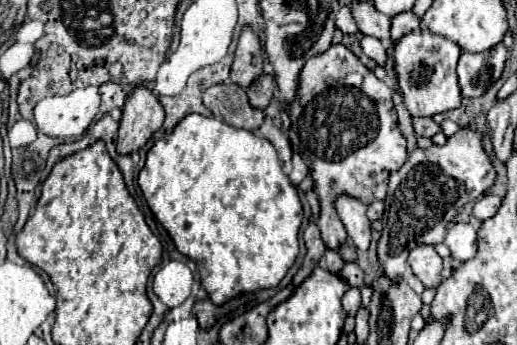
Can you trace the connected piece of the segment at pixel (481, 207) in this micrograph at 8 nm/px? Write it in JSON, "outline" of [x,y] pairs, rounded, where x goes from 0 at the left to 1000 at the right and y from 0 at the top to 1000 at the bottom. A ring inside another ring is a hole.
{"outline":[[[938,565],[930,577],[919,583],[915,594],[915,623],[930,641],[938,635],[950,635],[961,612],[965,612],[965,594],[969,594],[969,571],[957,571],[957,565]]]}

